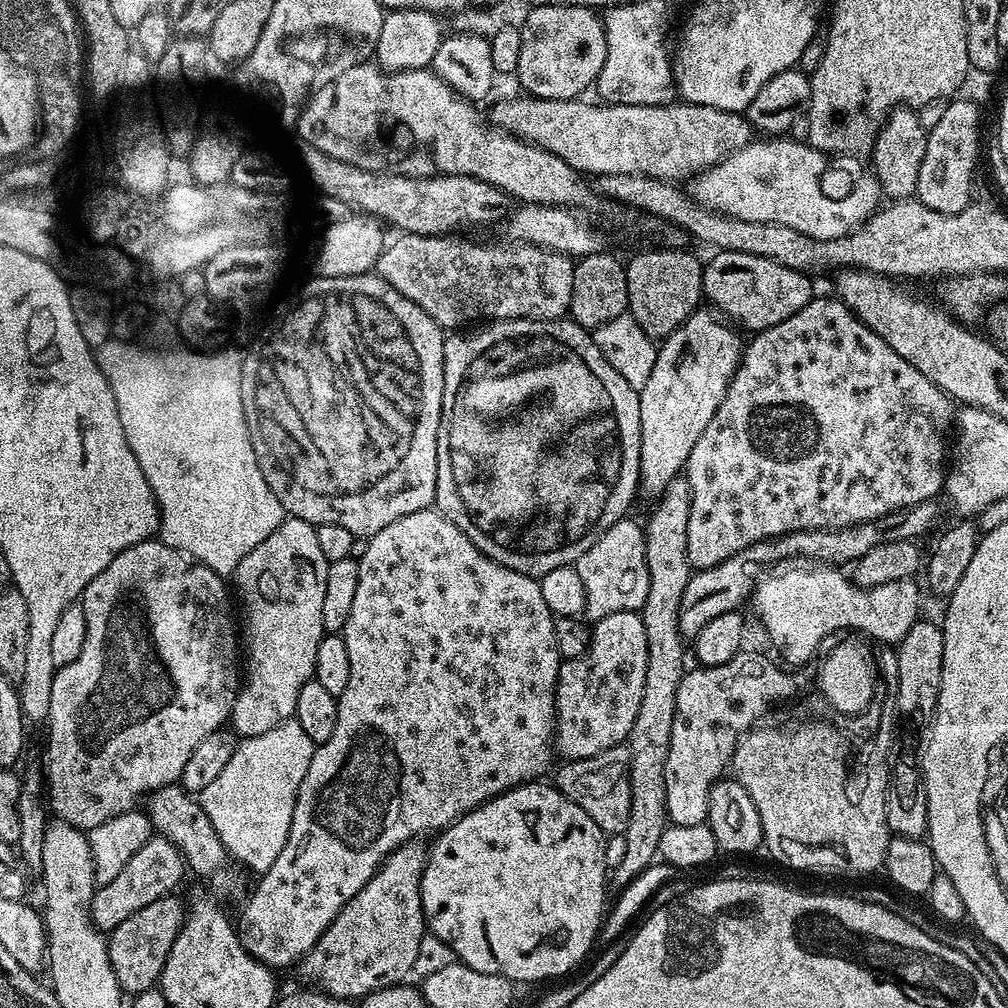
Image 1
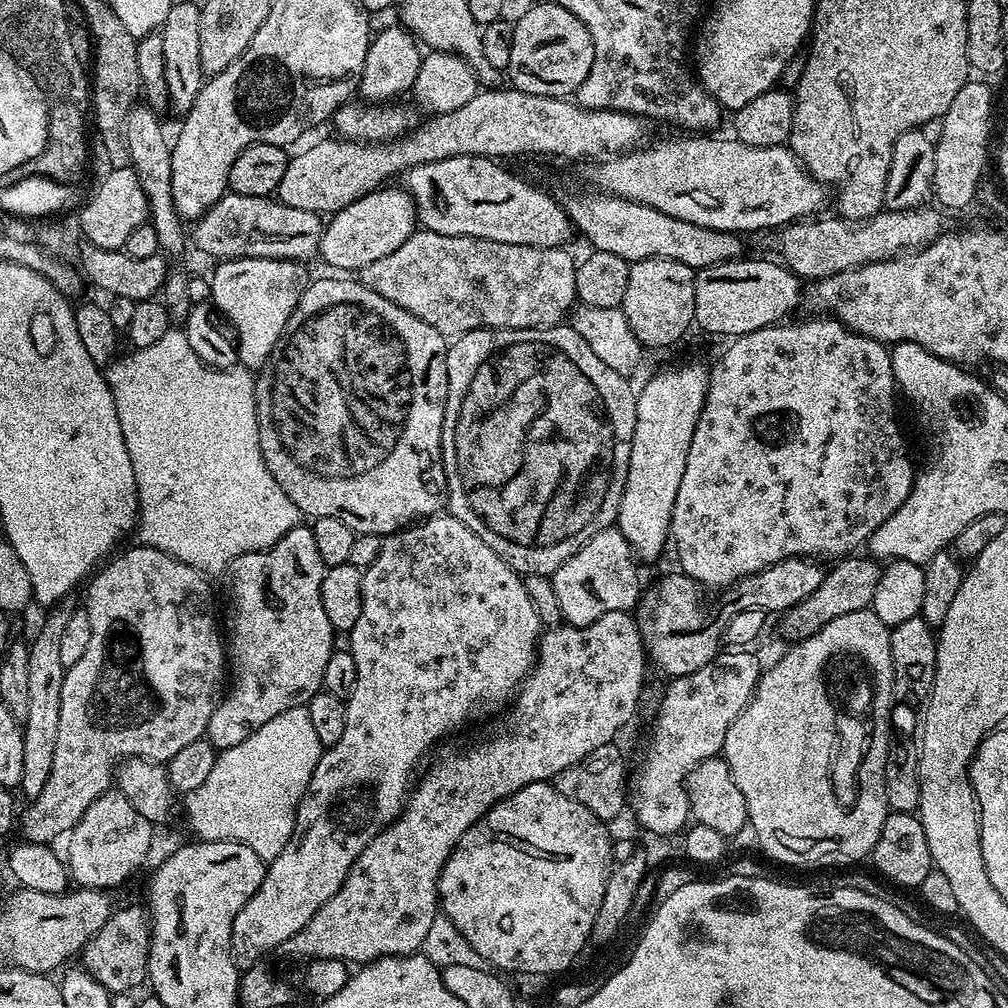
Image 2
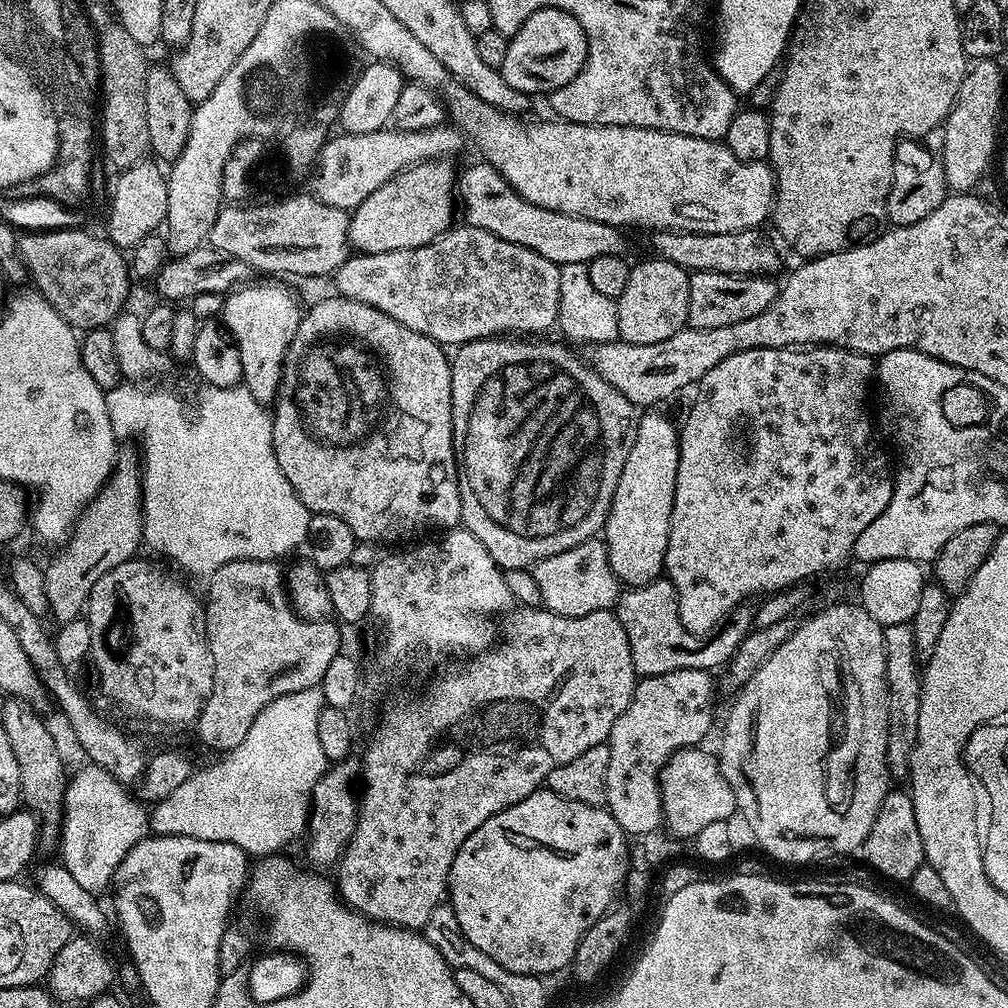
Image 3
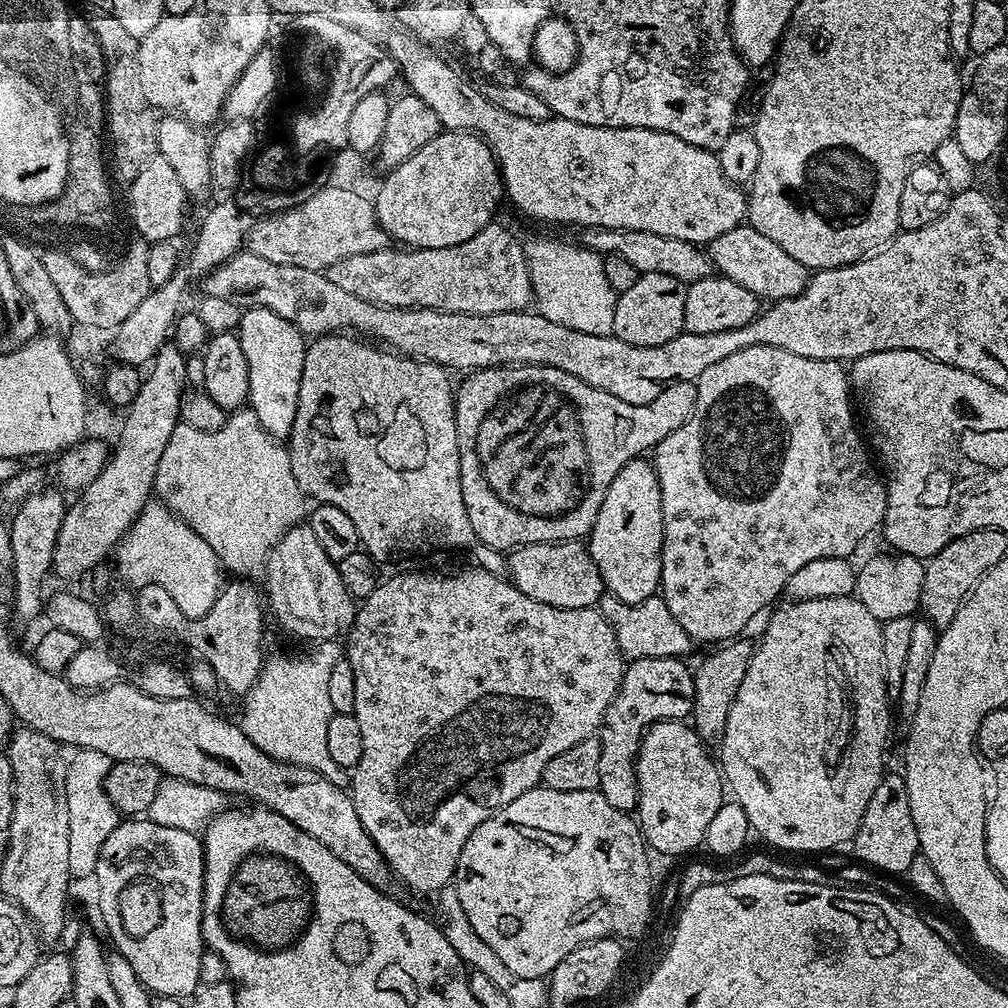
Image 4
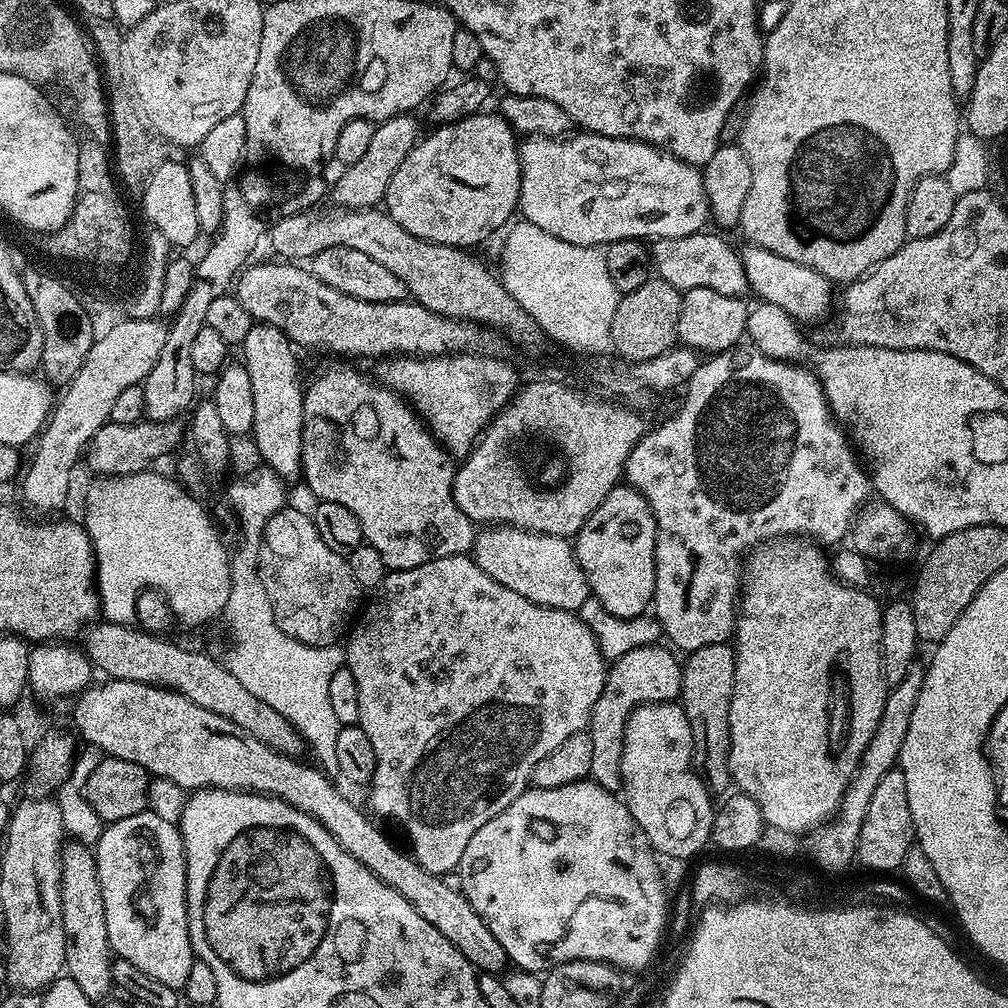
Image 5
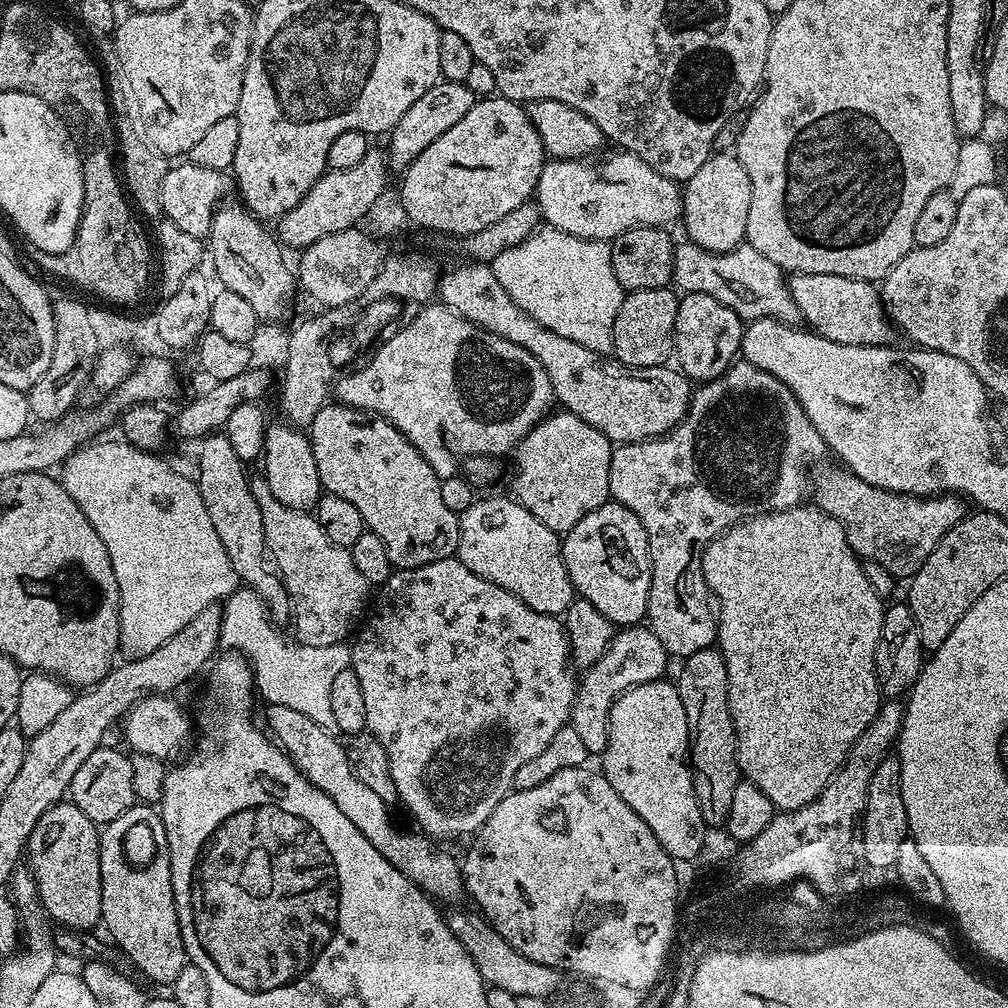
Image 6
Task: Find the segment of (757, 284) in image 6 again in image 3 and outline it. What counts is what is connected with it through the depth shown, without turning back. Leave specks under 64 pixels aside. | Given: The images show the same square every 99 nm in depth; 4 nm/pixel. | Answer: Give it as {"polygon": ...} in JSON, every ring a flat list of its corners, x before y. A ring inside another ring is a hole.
{"polygon":[[487,162,472,164,458,176,458,200,464,203,464,216,469,225,481,228,506,242,518,242,542,258,558,265,589,264,594,258,624,256,627,253,628,240,621,229,606,222,594,222,574,214,562,214,558,210,546,210,526,202,506,182,506,178,494,166]]}

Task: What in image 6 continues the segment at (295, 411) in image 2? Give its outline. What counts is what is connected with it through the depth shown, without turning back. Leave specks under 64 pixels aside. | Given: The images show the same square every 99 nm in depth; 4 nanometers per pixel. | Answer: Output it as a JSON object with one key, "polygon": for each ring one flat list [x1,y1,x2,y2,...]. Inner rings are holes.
{"polygon":[[329,402,314,418,310,429,314,463,318,466,320,487,327,494,346,498,362,514,367,531,378,534,390,554,393,569,417,568,430,562,450,560,456,556,460,537,460,517,442,498,440,480,430,470,430,462,383,416,347,408,339,402]]}

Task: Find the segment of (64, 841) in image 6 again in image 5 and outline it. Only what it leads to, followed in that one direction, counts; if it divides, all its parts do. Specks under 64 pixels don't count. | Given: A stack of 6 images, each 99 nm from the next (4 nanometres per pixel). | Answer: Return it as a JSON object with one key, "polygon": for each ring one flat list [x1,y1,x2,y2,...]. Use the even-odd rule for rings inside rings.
{"polygon":[[68,842,60,849,60,889,62,890,62,926,66,930,66,962,64,963,66,975,74,982,78,982,78,987,82,989,82,994,86,994,88,1000,107,1001,110,996,108,991,113,991,114,988,112,982,114,953,108,946,106,910,102,906,102,890,98,882,96,857,79,843]]}

